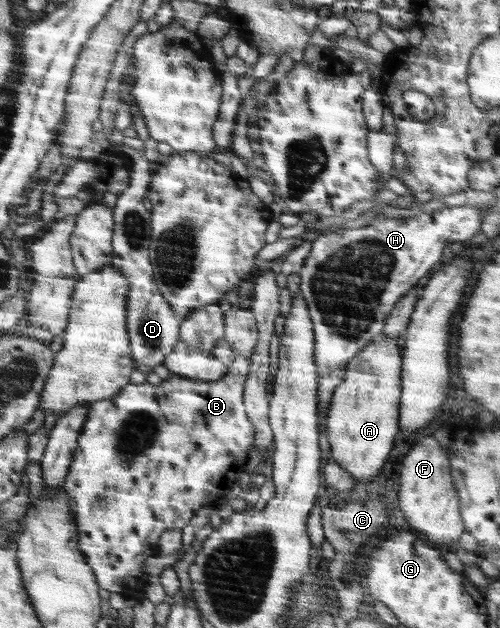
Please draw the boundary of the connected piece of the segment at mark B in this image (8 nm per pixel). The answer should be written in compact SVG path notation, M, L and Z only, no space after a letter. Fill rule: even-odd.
M237 356L237 359L228 366L229 371L225 373L226 377L219 381L194 381L170 373L168 379L162 381L158 387L150 385L148 382L138 385L131 383L126 385L114 398L102 399L90 405L89 415L80 432L77 449L72 464L70 464L63 491L69 497L69 508L73 513L73 517L75 517L75 524L80 533L81 554L92 566L93 572L96 573L97 584L102 589L107 589L112 593L120 593L124 597L136 598L136 593L143 591L143 587L146 585L142 565L144 565L144 561L148 557L156 555L154 549L158 547L160 535L164 531L168 531L168 529L182 529L198 513L200 507L210 506L210 503L214 503L216 499L224 498L224 495L228 495L226 491L231 491L234 483L238 481L238 475L240 475L244 463L248 461L248 447L252 445L252 441L255 441L255 429L252 429L253 422L250 417L246 417L247 410L244 404L246 378L248 378L249 371L251 371L250 357Z

